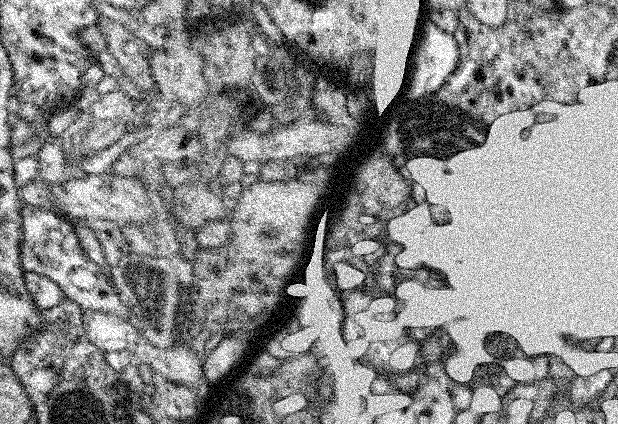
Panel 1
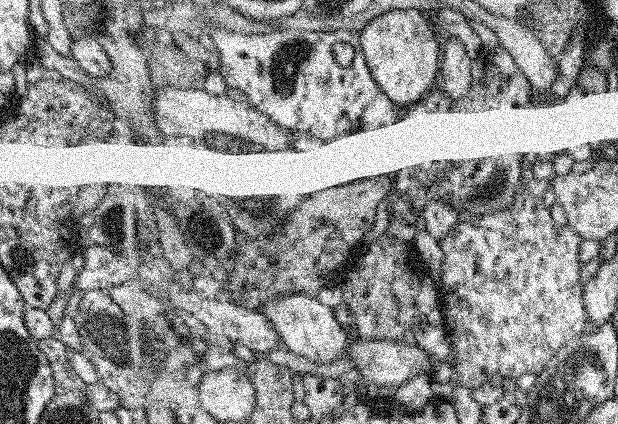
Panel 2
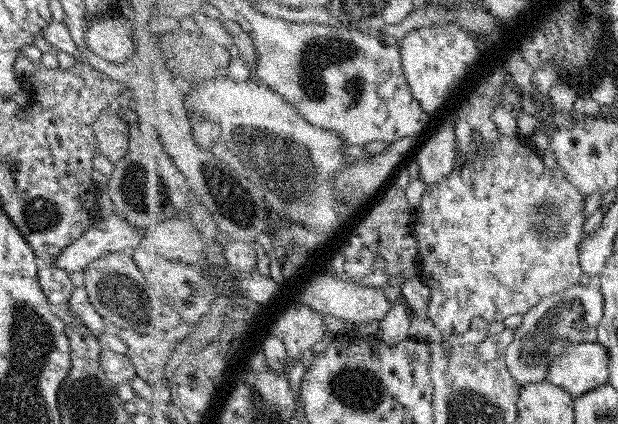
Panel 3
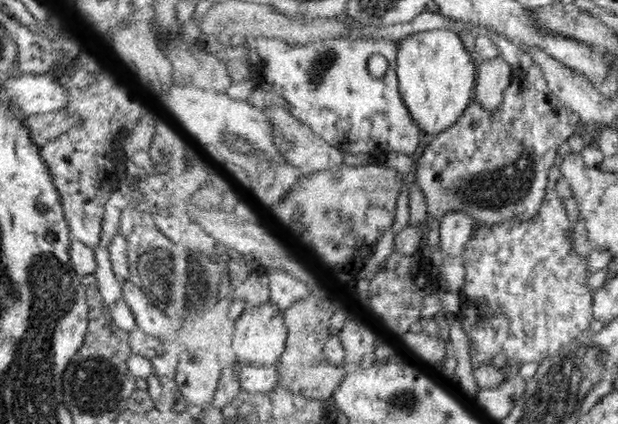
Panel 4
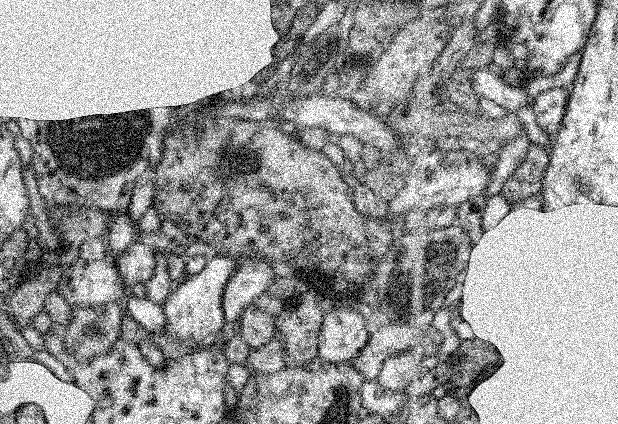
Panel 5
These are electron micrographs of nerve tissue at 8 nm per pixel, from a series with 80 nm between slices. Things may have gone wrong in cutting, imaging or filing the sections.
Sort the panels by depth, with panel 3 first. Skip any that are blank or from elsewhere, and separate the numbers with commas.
3, 2, 4, 5, 1

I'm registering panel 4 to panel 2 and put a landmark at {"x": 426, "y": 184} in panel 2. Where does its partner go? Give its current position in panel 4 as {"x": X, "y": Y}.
{"x": 449, "y": 173}

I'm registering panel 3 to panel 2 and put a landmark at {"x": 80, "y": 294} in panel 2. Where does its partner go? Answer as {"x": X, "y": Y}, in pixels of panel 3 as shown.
{"x": 99, "y": 253}

